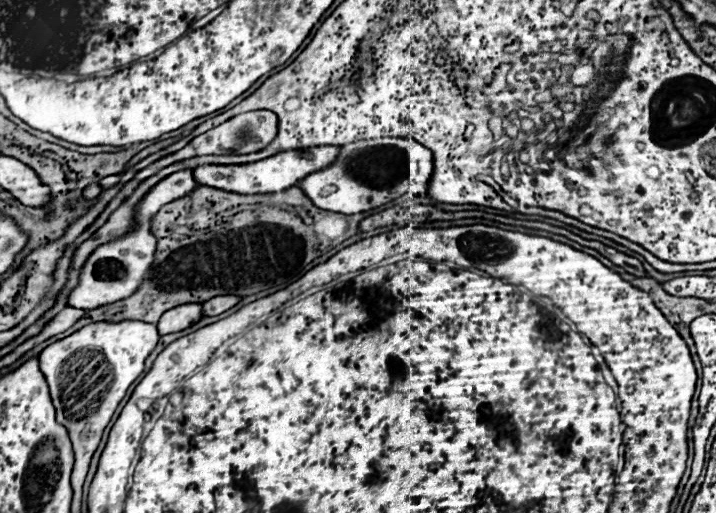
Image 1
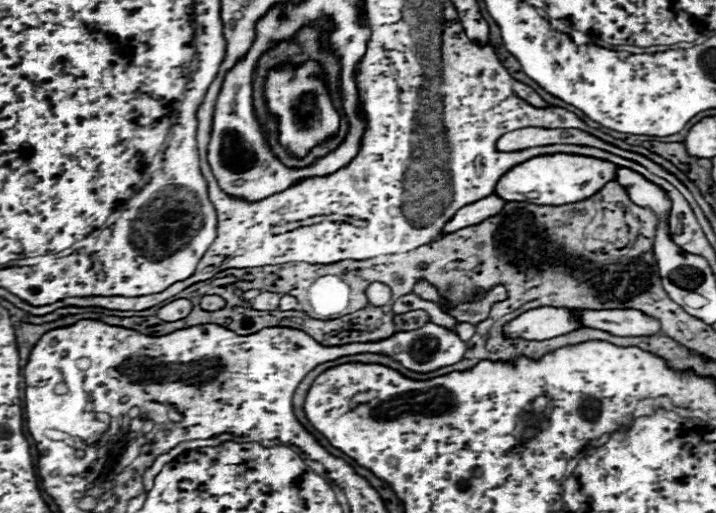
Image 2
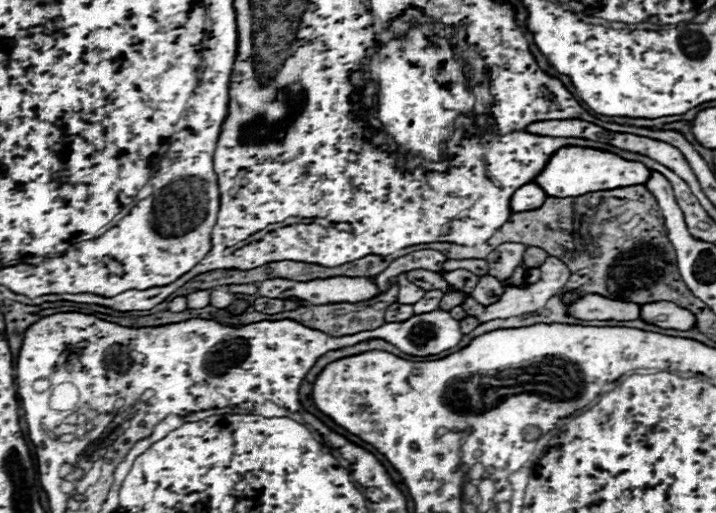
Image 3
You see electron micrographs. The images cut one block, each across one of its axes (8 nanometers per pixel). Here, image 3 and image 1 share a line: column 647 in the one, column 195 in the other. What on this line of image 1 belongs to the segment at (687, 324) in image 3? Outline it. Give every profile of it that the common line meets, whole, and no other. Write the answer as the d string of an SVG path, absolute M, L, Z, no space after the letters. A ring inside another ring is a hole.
M182 304L172 310L166 310L158 320L158 332L160 336L172 334L178 330L188 328L192 322L198 322L202 318L202 308L198 304Z

